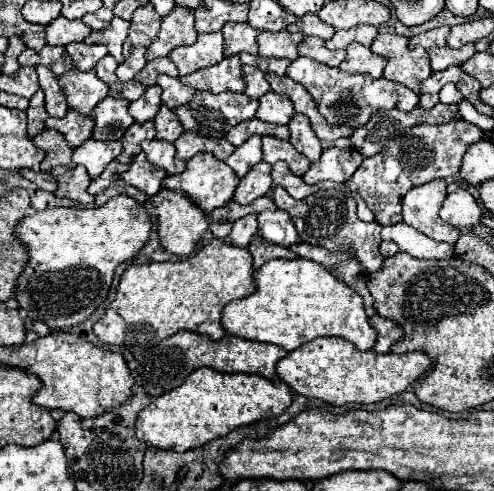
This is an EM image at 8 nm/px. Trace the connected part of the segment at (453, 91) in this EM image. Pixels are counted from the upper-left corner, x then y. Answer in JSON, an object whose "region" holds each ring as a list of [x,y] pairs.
{"region":[[[447,83],[439,92],[440,102],[443,104],[458,104],[464,97],[460,95],[453,83]]]}

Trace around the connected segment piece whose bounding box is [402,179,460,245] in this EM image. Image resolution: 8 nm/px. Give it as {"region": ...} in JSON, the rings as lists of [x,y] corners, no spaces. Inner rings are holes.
{"region":[[[430,181],[422,187],[414,187],[406,193],[402,199],[402,209],[404,209],[404,223],[418,229],[420,233],[428,235],[430,239],[436,241],[446,241],[454,245],[460,237],[460,229],[446,225],[438,211],[442,207],[442,201],[446,199],[446,181]]]}

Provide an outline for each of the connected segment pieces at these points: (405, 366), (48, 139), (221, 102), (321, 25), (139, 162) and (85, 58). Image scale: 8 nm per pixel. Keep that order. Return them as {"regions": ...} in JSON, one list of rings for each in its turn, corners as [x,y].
{"regions":[[[[322,337],[308,341],[306,345],[290,351],[276,365],[278,379],[284,381],[292,391],[322,399],[334,407],[342,407],[346,403],[378,403],[392,395],[404,393],[408,385],[412,385],[428,367],[432,365],[430,357],[422,351],[394,355],[394,353],[374,353],[374,351],[358,351],[346,339]]],[[[44,129],[42,133],[38,133],[32,143],[38,147],[38,149],[44,149],[46,151],[46,157],[44,161],[40,163],[40,169],[42,171],[50,171],[58,165],[64,165],[64,167],[74,167],[72,163],[72,147],[64,141],[64,137],[52,129]]],[[[196,91],[190,103],[182,105],[176,109],[176,115],[184,127],[184,131],[194,131],[202,137],[212,137],[212,139],[222,139],[234,125],[252,119],[258,109],[258,101],[252,97],[246,97],[244,93],[208,93],[208,91]]],[[[306,13],[304,17],[300,17],[294,25],[288,25],[286,29],[292,33],[300,31],[304,35],[316,35],[320,39],[330,39],[334,35],[334,29],[330,25],[326,25],[324,21],[320,21],[320,17],[314,13]]],[[[140,153],[130,169],[126,173],[120,175],[128,185],[140,189],[142,193],[146,193],[148,197],[152,197],[154,193],[158,193],[162,189],[162,179],[166,177],[166,171],[164,169],[158,169],[156,165],[152,165],[148,159],[146,159],[146,153]]],[[[72,43],[66,45],[68,55],[72,57],[72,63],[80,71],[90,71],[94,65],[108,53],[106,45],[86,45],[86,43]]]]}

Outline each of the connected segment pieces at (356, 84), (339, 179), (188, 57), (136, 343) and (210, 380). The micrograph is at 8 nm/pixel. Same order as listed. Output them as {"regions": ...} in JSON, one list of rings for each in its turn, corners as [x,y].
{"regions":[[[[298,57],[296,61],[292,61],[286,75],[296,83],[302,83],[302,87],[316,101],[316,107],[328,121],[328,125],[348,125],[352,129],[358,129],[358,125],[366,125],[366,121],[370,121],[370,117],[380,109],[412,111],[418,105],[418,95],[406,89],[404,85],[386,81],[384,77],[374,79],[366,75],[350,75],[336,67],[326,67],[308,57]]],[[[330,147],[322,153],[322,157],[310,165],[310,169],[304,173],[304,181],[308,185],[314,185],[318,181],[336,181],[336,183],[344,183],[348,181],[354,171],[360,167],[362,163],[362,155],[356,149],[338,149],[338,147]]],[[[220,31],[206,33],[206,35],[198,35],[194,45],[178,47],[168,57],[178,67],[180,75],[186,75],[186,73],[194,73],[202,67],[218,65],[224,59],[222,47],[224,47],[224,37]]],[[[210,239],[200,251],[176,263],[130,265],[122,273],[114,301],[104,311],[102,319],[94,323],[92,331],[102,343],[118,347],[154,347],[180,329],[216,341],[224,337],[220,325],[224,305],[254,293],[252,273],[250,253],[220,239]]],[[[200,367],[192,371],[178,389],[156,397],[142,409],[136,419],[136,437],[152,447],[184,453],[224,437],[236,427],[278,417],[290,403],[292,395],[284,383],[268,381],[260,375],[218,373],[210,367]]]]}

